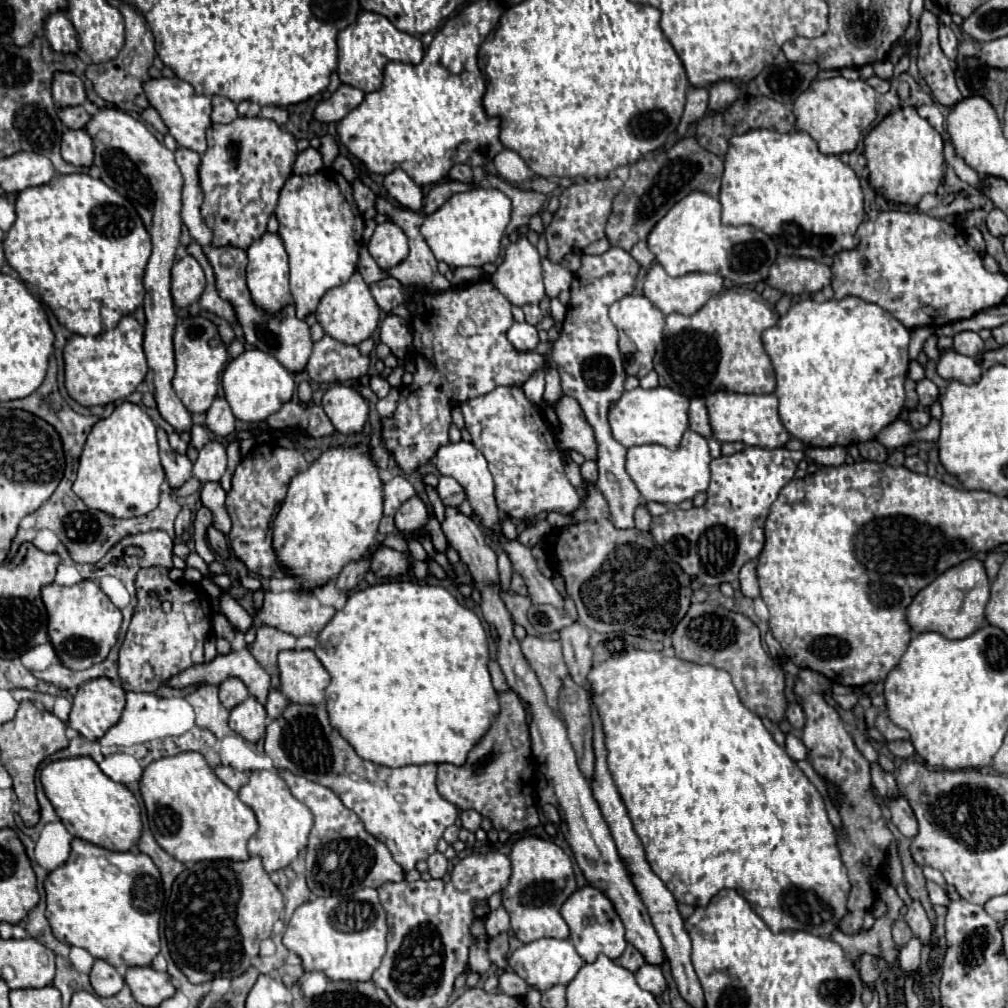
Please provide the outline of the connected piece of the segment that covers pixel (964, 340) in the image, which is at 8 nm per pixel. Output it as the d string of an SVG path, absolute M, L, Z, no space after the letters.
M963 331L963 333L957 333L955 337L955 343L953 343L953 349L959 351L961 355L969 355L969 357L977 357L979 353L983 353L985 345L981 341L981 337L975 333L975 331Z

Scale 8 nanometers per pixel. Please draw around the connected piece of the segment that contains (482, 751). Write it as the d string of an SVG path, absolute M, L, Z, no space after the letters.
M513 691L499 695L499 707L497 719L493 721L487 735L471 749L465 765L439 765L437 791L461 811L479 811L483 817L491 819L497 831L505 829L507 833L523 833L539 825L539 813L533 799L535 765L531 755L529 727L525 709Z

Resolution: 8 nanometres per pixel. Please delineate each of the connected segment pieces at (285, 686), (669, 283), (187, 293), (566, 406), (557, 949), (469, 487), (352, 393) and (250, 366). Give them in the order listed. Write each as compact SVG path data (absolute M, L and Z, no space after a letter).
M311 649L279 653L281 691L291 703L319 705L325 701L325 687L331 677Z
M655 263L643 283L643 293L645 297L655 303L665 315L669 313L683 313L683 315L693 315L699 311L713 295L717 295L723 289L723 277L721 275L711 275L711 273L687 273L681 277L671 277L667 271Z
M185 255L171 269L171 295L177 307L189 307L199 301L205 289L205 275L195 257Z
M563 395L555 405L553 405L559 423L561 423L561 433L557 437L561 449L575 449L579 451L585 459L595 459L597 455L597 443L593 437L593 429L587 423L579 403Z
M537 939L537 941L521 945L517 951L513 951L513 955L509 957L509 965L531 987L535 987L539 991L547 991L549 987L553 987L557 983L567 985L577 975L577 971L583 967L583 959L579 957L579 953L575 951L575 947L569 939Z
M459 441L459 443L447 443L443 445L437 455L435 455L435 465L439 469L441 475L449 475L455 477L467 493L467 499L471 501L475 515L479 515L479 519L487 525L487 527L497 527L499 523L499 509L495 505L495 497L493 497L493 479L491 473L487 469L487 461L483 457L483 453L479 453L479 449L475 449L475 445L471 441Z
M341 383L325 391L321 407L325 409L333 427L343 435L361 431L367 421L367 411L369 411L365 399L353 387L341 385Z
M251 349L227 365L223 373L223 391L227 403L231 405L233 415L239 421L253 425L267 421L267 417L277 413L283 403L293 399L295 379L273 355L263 353L259 349Z

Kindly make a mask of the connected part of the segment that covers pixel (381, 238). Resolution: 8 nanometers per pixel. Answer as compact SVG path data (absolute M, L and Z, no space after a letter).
M385 221L377 225L371 241L367 243L367 249L379 267L389 269L407 259L409 241L399 225L395 225L393 221Z

